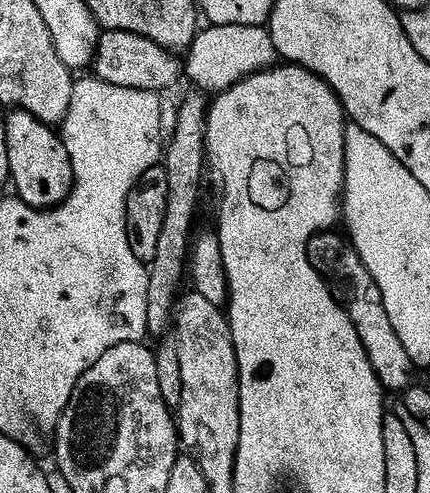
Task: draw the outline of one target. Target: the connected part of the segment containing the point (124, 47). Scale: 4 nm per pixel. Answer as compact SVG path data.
M100 30L99 40L95 42L93 60L94 78L105 81L109 85L121 85L129 89L145 89L159 91L167 85L178 84L181 79L181 59L174 50L157 45L149 37L141 37L128 31Z

